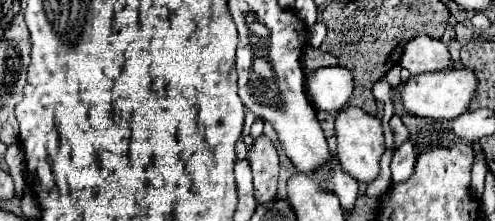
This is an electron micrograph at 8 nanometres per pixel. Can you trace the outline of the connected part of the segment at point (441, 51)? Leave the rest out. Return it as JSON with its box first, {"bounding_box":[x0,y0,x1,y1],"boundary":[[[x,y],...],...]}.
{"bounding_box":[400,34,452,74],"boundary":[[[418,34],[406,44],[400,64],[410,74],[424,74],[424,72],[446,70],[450,66],[450,60],[452,56],[446,42],[434,40],[426,34]]]}

